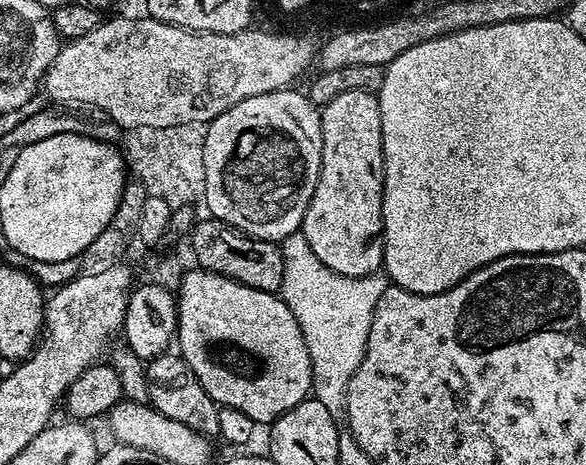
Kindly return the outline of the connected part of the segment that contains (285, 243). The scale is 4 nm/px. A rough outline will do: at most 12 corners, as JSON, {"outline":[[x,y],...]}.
{"outline":[[303,230],[278,294],[306,337],[311,394],[343,416],[390,280],[334,273]]}

